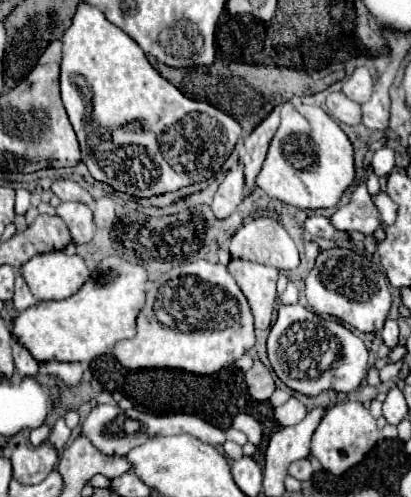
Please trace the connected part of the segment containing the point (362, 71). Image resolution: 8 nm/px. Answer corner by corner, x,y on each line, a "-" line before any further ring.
365,67
355,69
351,77
343,79
343,93
359,105
363,105
371,97
371,91
373,91
373,79

